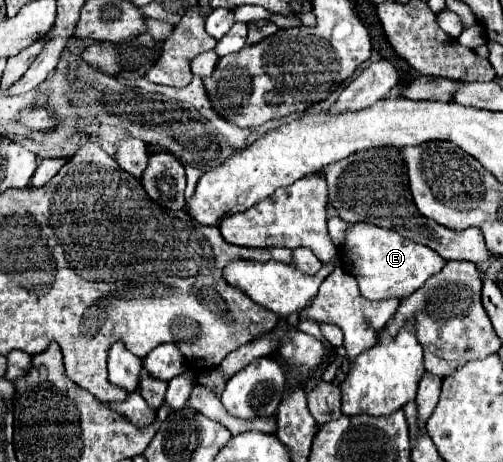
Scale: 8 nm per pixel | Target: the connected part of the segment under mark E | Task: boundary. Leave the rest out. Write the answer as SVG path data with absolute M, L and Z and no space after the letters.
M369 222L347 224L346 242L339 248L341 266L355 276L359 292L369 300L387 300L387 298L407 298L419 290L425 280L433 274L439 274L447 264L445 258L439 258L431 248L401 238L395 230L379 228Z

